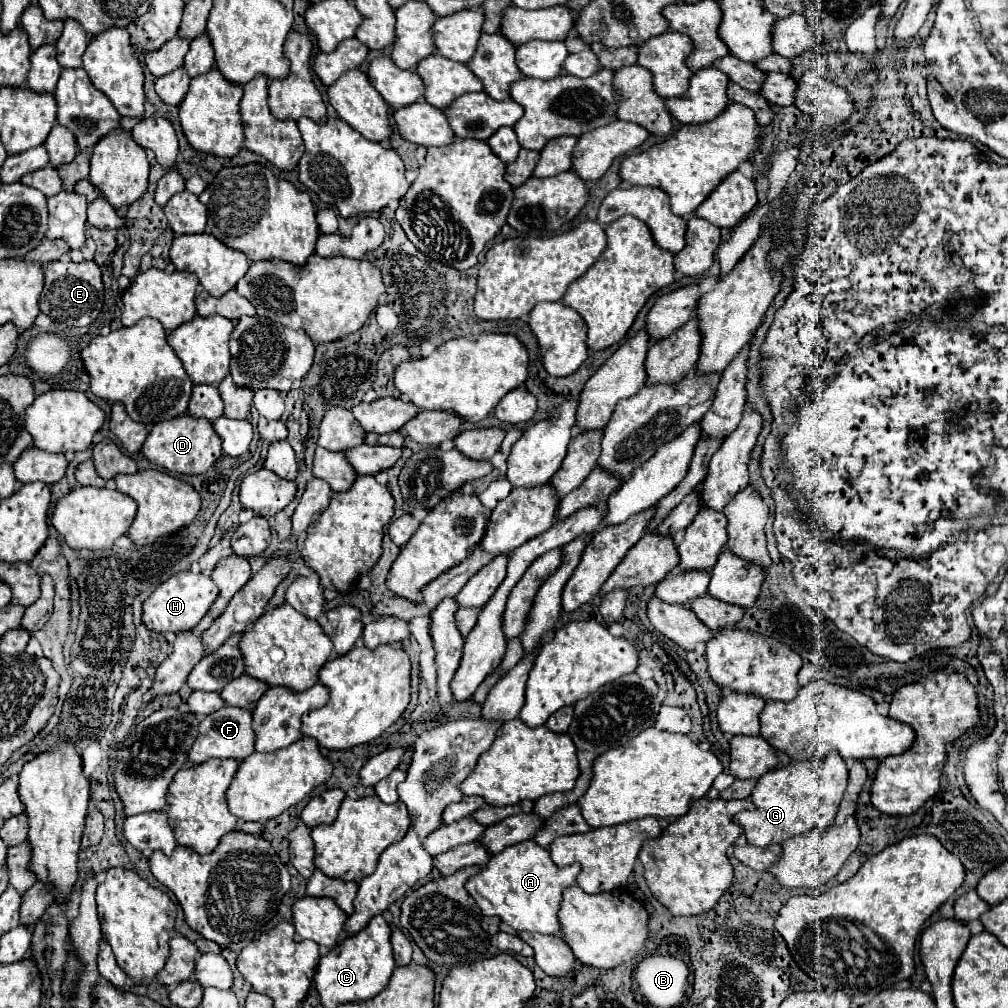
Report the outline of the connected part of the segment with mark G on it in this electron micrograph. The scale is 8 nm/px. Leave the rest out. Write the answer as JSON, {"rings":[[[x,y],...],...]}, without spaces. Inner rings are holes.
{"rings":[[[828,752],[826,756],[812,758],[806,762],[796,762],[796,764],[788,764],[782,768],[776,768],[768,774],[764,774],[758,784],[752,790],[752,802],[754,802],[754,810],[744,810],[736,816],[736,822],[744,828],[744,836],[748,840],[748,844],[752,846],[768,846],[768,844],[780,844],[782,840],[802,834],[810,828],[828,828],[834,822],[834,816],[838,812],[838,804],[842,800],[842,794],[846,790],[846,782],[848,782],[848,768],[846,762],[842,760],[842,756],[838,752]]]}

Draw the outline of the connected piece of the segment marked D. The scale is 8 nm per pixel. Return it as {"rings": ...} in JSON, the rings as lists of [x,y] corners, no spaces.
{"rings":[[[182,414],[174,420],[158,422],[146,442],[142,444],[142,454],[156,466],[162,466],[172,472],[182,474],[202,474],[206,472],[220,456],[222,456],[222,440],[214,432],[212,424],[204,418],[192,418],[190,414]]]}

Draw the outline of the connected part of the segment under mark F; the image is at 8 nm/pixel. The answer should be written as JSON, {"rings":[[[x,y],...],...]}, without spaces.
{"rings":[[[224,706],[214,714],[202,718],[196,740],[192,748],[188,748],[188,762],[190,766],[198,766],[210,758],[232,758],[244,760],[254,752],[254,730],[252,730],[252,714],[242,708]]]}

